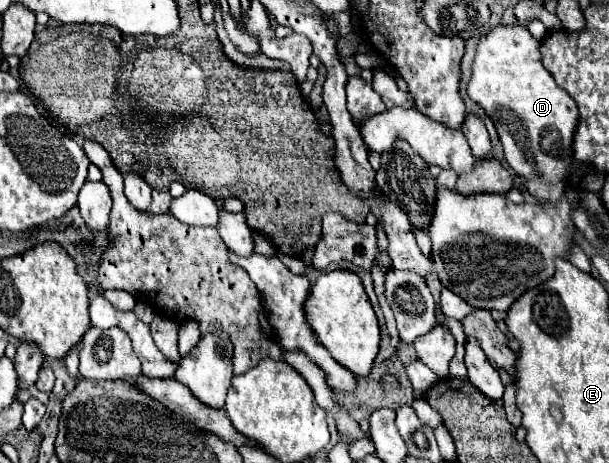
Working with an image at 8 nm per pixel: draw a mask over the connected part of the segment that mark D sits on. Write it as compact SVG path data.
M496 25L486 35L480 37L476 47L476 57L472 63L472 77L468 81L468 97L478 103L486 115L494 121L500 143L504 147L504 157L508 165L528 179L528 191L540 201L554 201L564 191L570 167L572 167L572 135L578 123L578 107L570 95L556 85L552 75L544 69L540 51L540 41L534 39L526 27L520 25Z

